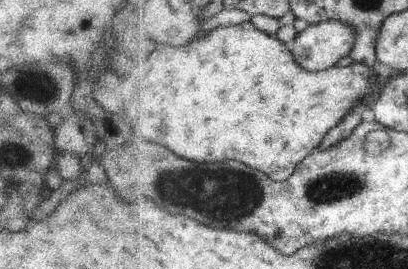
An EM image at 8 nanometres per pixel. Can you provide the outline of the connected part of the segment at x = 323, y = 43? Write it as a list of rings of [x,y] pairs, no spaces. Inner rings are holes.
[[[333,20],[309,25],[298,34],[292,47],[297,64],[309,72],[321,72],[333,68],[339,60],[349,56],[355,48],[355,42],[355,28],[341,20]]]

